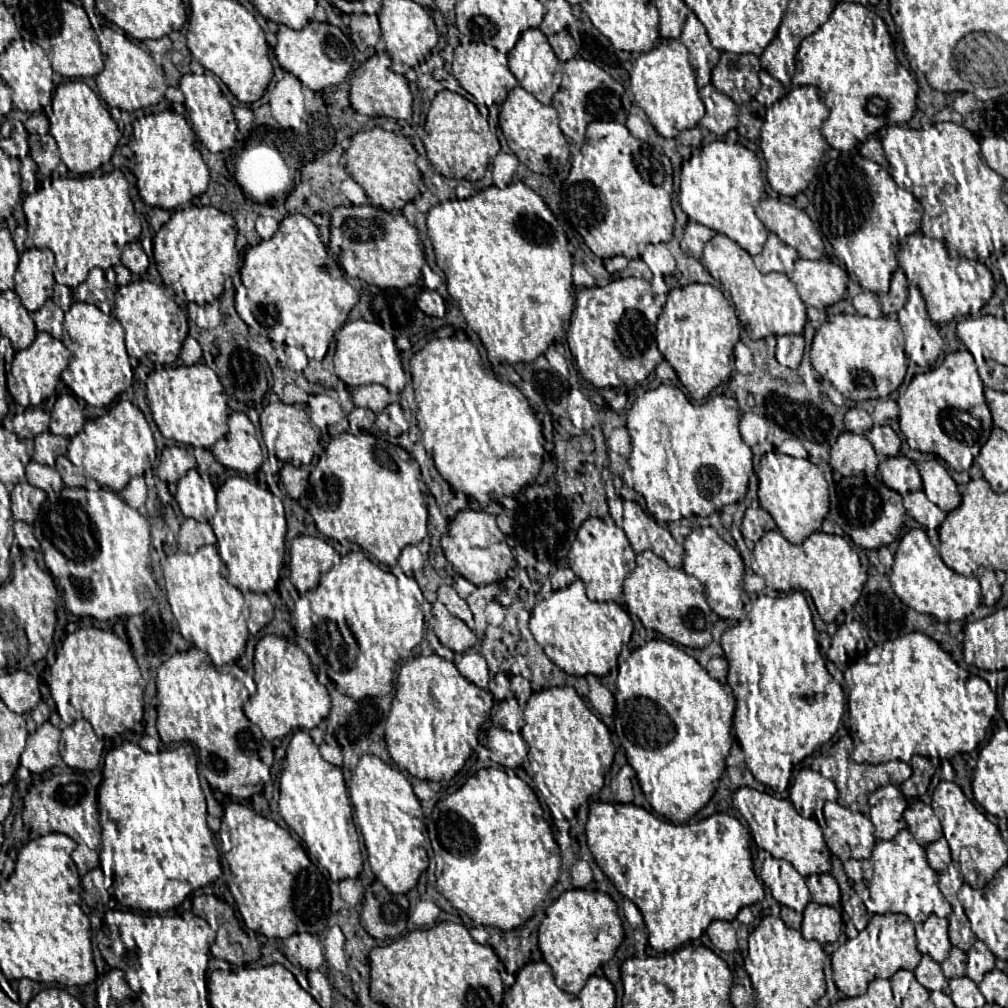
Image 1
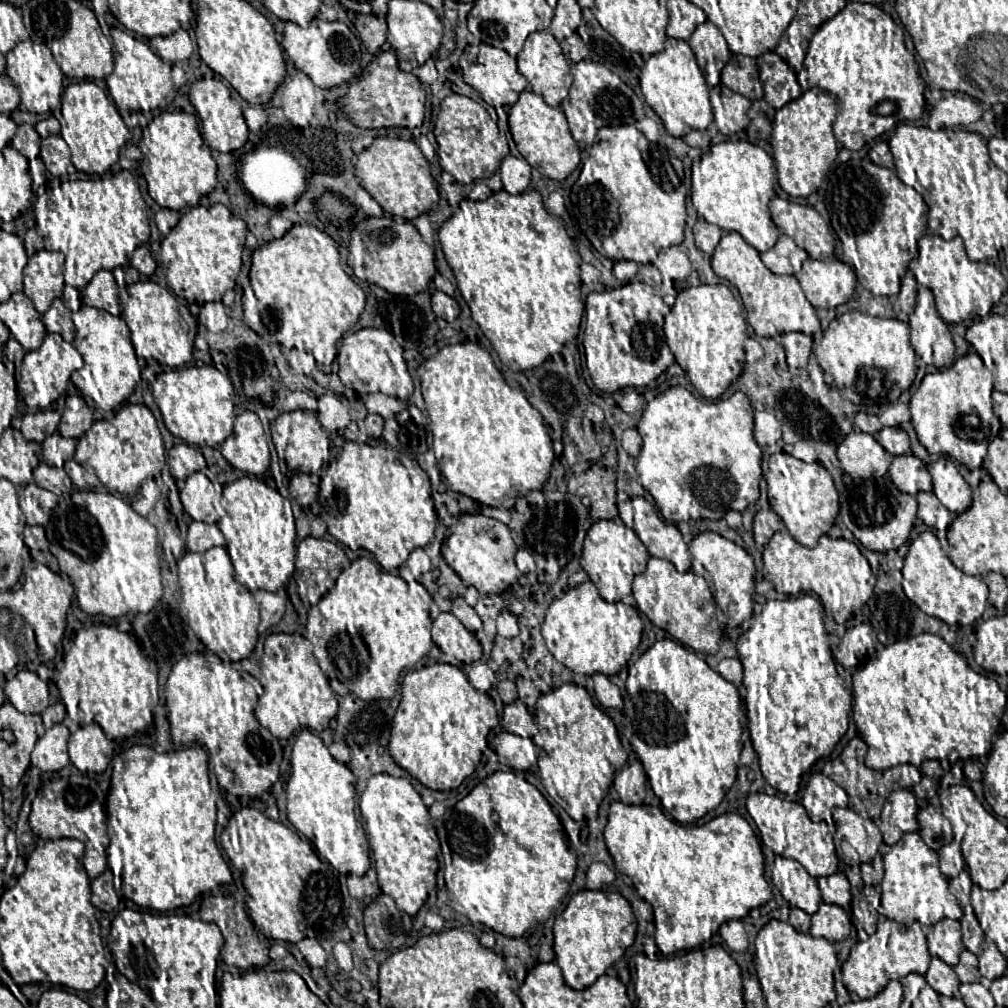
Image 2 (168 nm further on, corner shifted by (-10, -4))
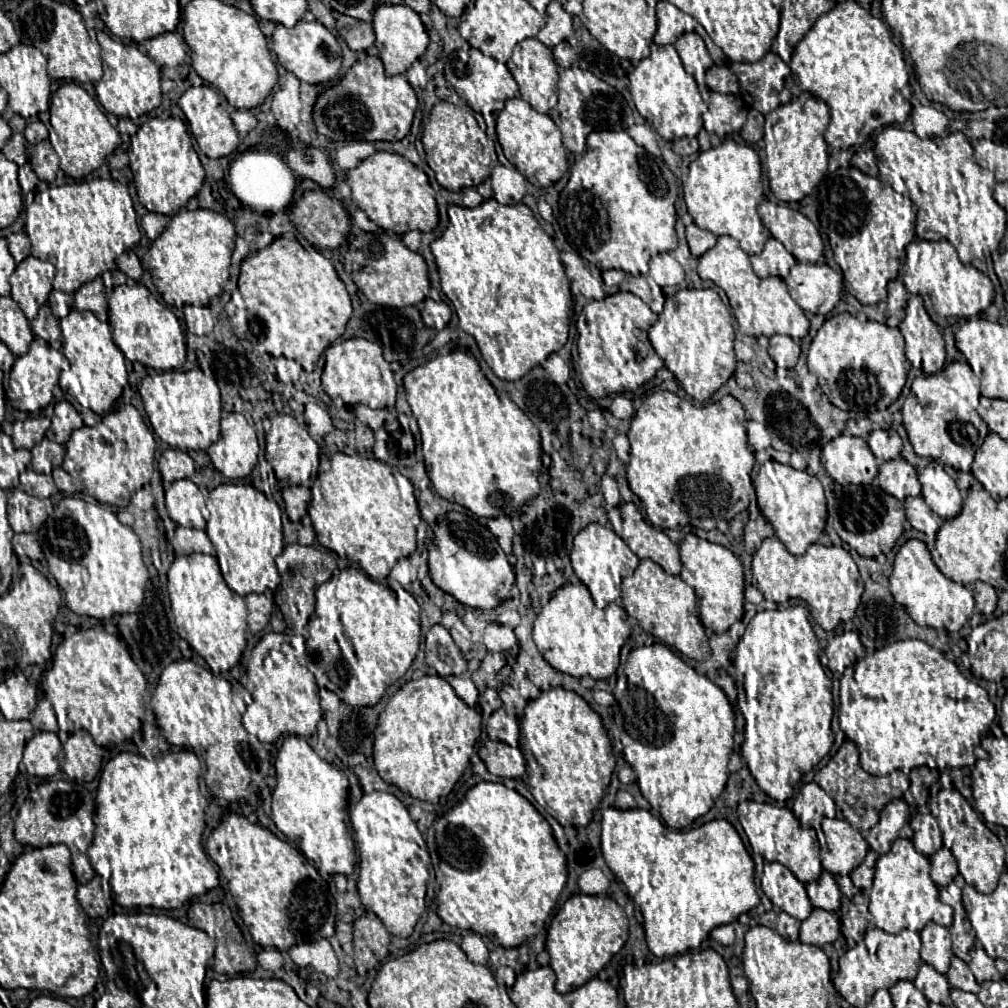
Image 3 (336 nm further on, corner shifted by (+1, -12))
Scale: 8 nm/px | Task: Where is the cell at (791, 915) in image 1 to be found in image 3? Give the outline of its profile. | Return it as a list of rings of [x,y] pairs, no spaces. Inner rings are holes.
[[[778,912],[778,916],[776,916],[776,932],[784,940],[798,940],[798,930],[800,930],[800,922],[796,918],[788,916],[786,912]]]

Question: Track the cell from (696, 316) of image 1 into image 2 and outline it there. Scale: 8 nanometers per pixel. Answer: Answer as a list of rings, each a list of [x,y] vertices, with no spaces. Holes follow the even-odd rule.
[[[715,284],[715,286],[695,286],[679,292],[675,306],[671,312],[665,316],[665,340],[667,346],[671,348],[675,362],[687,372],[691,384],[697,388],[697,392],[707,398],[707,400],[717,400],[729,384],[741,374],[743,364],[745,364],[745,350],[743,344],[747,340],[747,320],[745,320],[744,309],[738,303],[731,290],[725,284]]]

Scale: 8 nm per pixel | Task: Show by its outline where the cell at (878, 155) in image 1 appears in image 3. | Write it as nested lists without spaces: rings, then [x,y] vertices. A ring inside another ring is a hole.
[[[860,150],[858,154],[852,156],[852,166],[862,170],[868,176],[878,176],[878,168],[876,168],[876,158],[872,150]]]

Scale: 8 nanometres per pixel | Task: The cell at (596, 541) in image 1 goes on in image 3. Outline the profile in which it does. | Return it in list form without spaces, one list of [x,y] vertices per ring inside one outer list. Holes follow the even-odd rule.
[[[588,524],[584,530],[576,534],[570,560],[576,576],[588,586],[596,606],[600,608],[620,598],[623,578],[621,572],[635,570],[640,562],[638,556],[626,546],[626,542],[620,536],[616,536],[612,528],[606,528],[602,524]]]

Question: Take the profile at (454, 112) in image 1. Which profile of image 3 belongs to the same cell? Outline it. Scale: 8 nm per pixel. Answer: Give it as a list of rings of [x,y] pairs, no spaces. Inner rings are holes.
[[[438,102],[432,108],[430,120],[422,132],[422,144],[426,152],[426,162],[434,170],[438,184],[452,192],[476,188],[490,176],[492,168],[498,164],[493,144],[486,132],[478,126],[472,111],[460,110],[450,102]]]

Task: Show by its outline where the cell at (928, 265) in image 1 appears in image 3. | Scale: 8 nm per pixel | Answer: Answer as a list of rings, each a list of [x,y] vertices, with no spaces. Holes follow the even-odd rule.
[[[948,240],[910,242],[906,246],[906,260],[900,266],[900,276],[908,292],[924,298],[924,306],[930,318],[942,328],[950,326],[956,318],[970,318],[978,312],[984,312],[994,300],[994,286],[990,278],[976,270],[972,264],[962,264]]]

